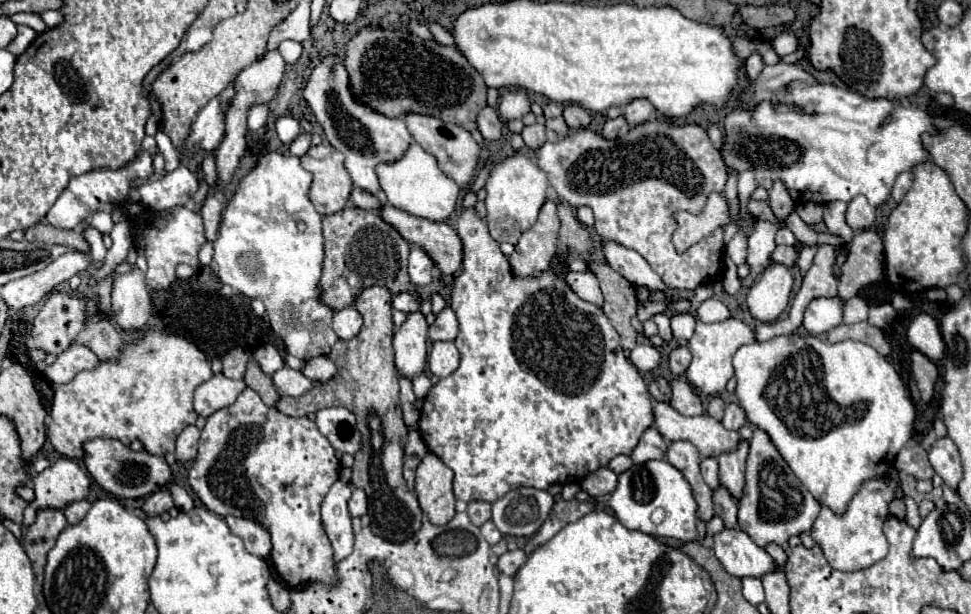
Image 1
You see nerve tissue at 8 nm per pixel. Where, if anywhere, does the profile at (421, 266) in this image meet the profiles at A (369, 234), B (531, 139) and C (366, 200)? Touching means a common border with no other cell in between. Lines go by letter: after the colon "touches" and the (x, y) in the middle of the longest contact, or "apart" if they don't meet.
A: touches (407, 268)
B: apart
C: apart

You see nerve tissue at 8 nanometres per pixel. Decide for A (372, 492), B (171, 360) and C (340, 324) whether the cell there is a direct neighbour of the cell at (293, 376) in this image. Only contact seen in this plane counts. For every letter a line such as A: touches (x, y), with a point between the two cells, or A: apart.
A: touches (297, 396)
B: apart
C: apart

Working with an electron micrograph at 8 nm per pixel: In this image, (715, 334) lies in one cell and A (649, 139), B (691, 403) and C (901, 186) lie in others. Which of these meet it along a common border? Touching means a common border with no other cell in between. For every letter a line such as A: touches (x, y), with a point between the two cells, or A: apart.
A: touches (702, 284)
B: touches (693, 386)
C: apart

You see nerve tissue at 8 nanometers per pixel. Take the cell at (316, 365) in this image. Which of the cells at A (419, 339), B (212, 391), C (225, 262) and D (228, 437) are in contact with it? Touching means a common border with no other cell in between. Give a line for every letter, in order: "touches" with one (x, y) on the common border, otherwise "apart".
A: apart
B: apart
C: touches (316, 356)
D: apart

